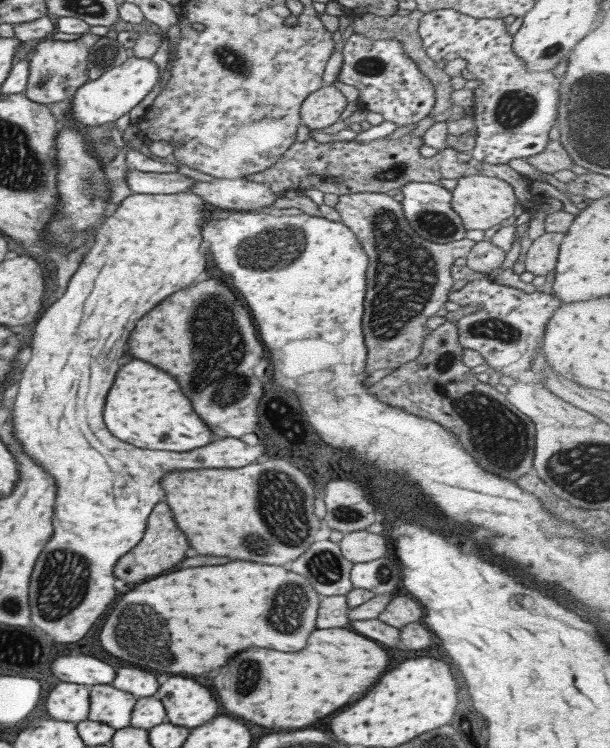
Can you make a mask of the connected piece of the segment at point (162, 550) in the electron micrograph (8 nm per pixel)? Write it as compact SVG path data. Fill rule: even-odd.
M160 502L148 518L144 538L140 540L140 544L134 550L130 550L130 554L126 554L118 560L118 566L114 566L114 576L124 580L126 584L134 584L134 582L138 584L142 580L148 580L150 576L158 576L160 572L174 568L178 562L182 562L186 558L186 550L188 550L188 540L178 530L170 508L164 502Z

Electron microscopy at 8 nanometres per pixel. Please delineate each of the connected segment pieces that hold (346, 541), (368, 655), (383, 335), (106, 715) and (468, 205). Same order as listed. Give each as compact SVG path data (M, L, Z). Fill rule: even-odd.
M360 530L344 534L338 542L341 553L353 564L387 556L389 545L382 535Z
M344 628L314 630L310 634L308 646L300 652L284 654L262 648L250 648L246 652L240 652L236 658L232 658L226 666L220 668L218 676L214 676L214 690L220 696L222 706L244 720L250 720L266 728L298 730L362 698L372 688L372 684L376 684L376 680L386 672L386 666L388 654L374 640L368 640Z
M385 192L342 194L335 209L341 216L341 222L354 231L369 258L366 271L368 290L364 302L364 320L362 320L367 348L367 363L364 371L368 375L374 371L391 369L393 373L398 368L402 368L402 365L420 356L424 340L431 334L425 329L426 321L440 308L444 308L444 304L449 300L449 289L455 281L450 276L450 268L454 260L465 257L477 242L467 235L463 239L442 245L418 236L405 219L401 202L394 200Z
M96 684L89 692L89 718L103 722L114 730L131 726L131 716L137 697L111 684Z
M475 174L457 180L457 185L447 193L452 197L451 207L460 215L464 228L471 230L488 230L496 224L510 218L516 210L517 198L513 186L505 180Z

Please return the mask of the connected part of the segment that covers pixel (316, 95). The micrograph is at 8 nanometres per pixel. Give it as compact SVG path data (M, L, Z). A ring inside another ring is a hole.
M323 84L318 90L306 96L305 101L302 102L301 106L301 122L308 128L320 130L326 128L327 126L332 126L338 120L341 120L340 114L344 112L347 104L346 96L334 85Z

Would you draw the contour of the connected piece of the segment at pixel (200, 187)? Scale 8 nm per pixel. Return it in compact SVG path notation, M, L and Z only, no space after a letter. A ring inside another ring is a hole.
M246 177L235 179L215 178L210 182L196 181L190 192L201 196L201 199L205 202L207 207L233 210L234 212L240 210L260 211L262 208L266 208L266 206L273 208L273 201L278 198L278 196L271 191L271 186L269 186L269 184L252 182Z

